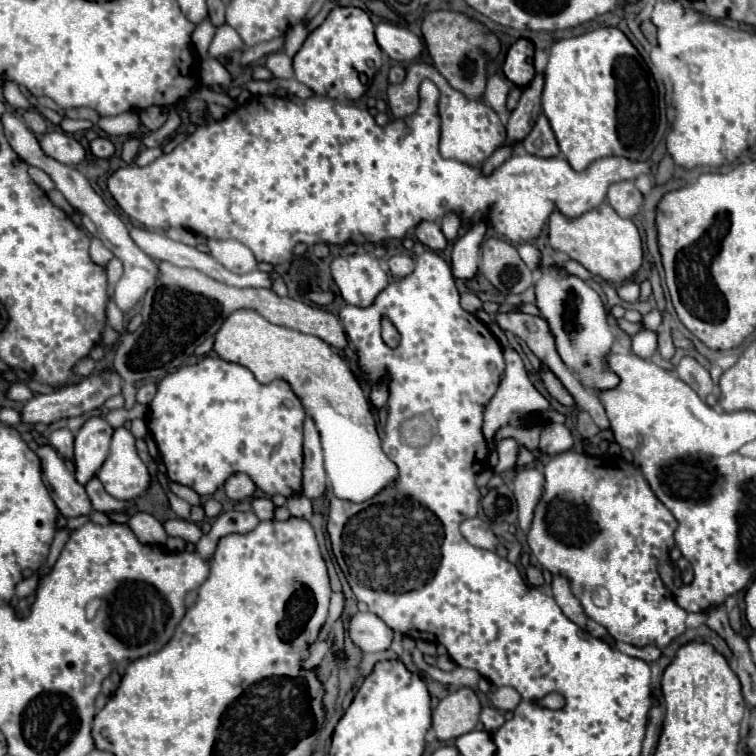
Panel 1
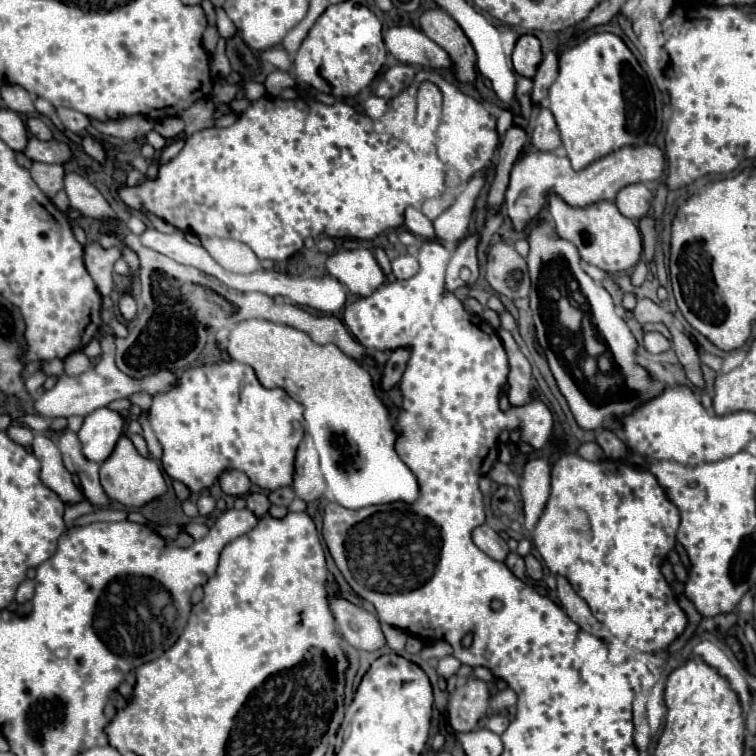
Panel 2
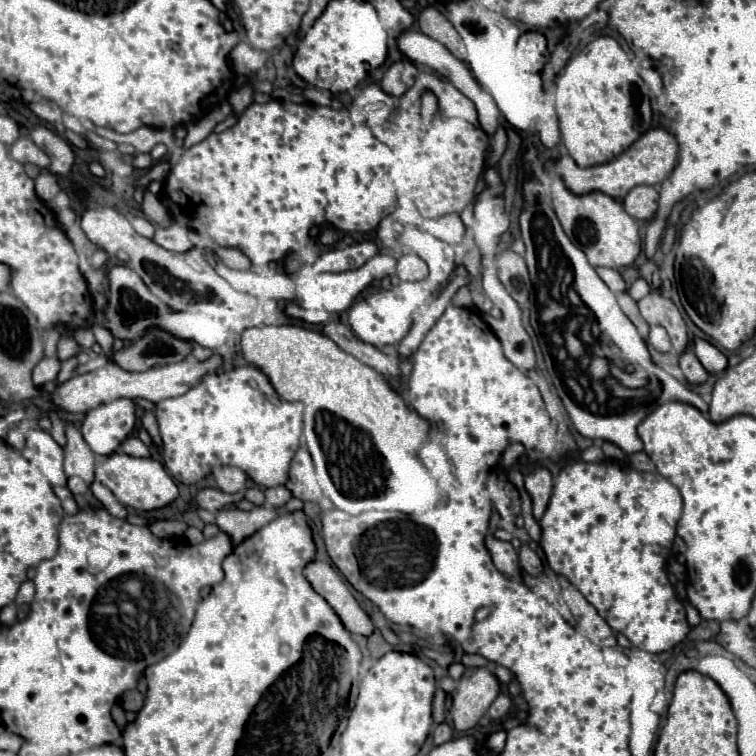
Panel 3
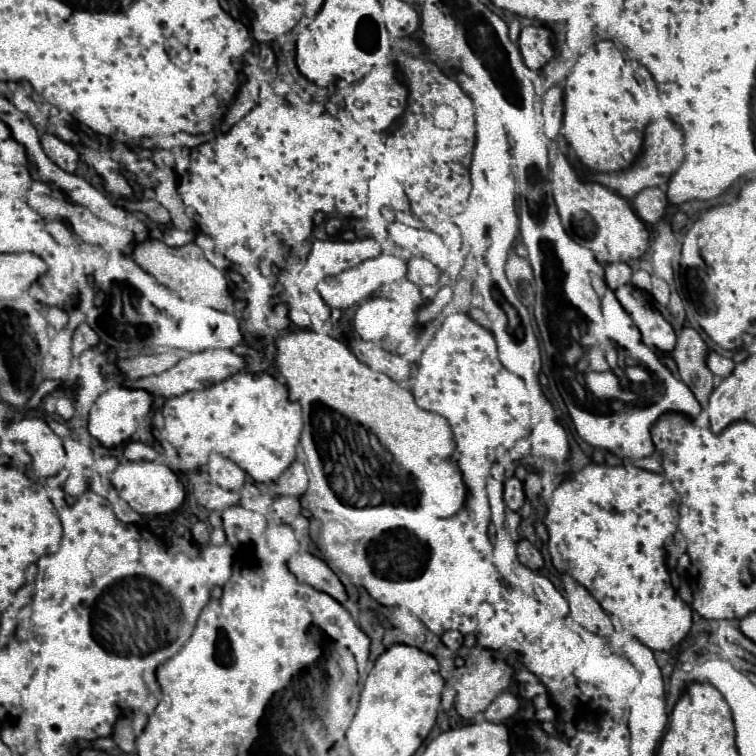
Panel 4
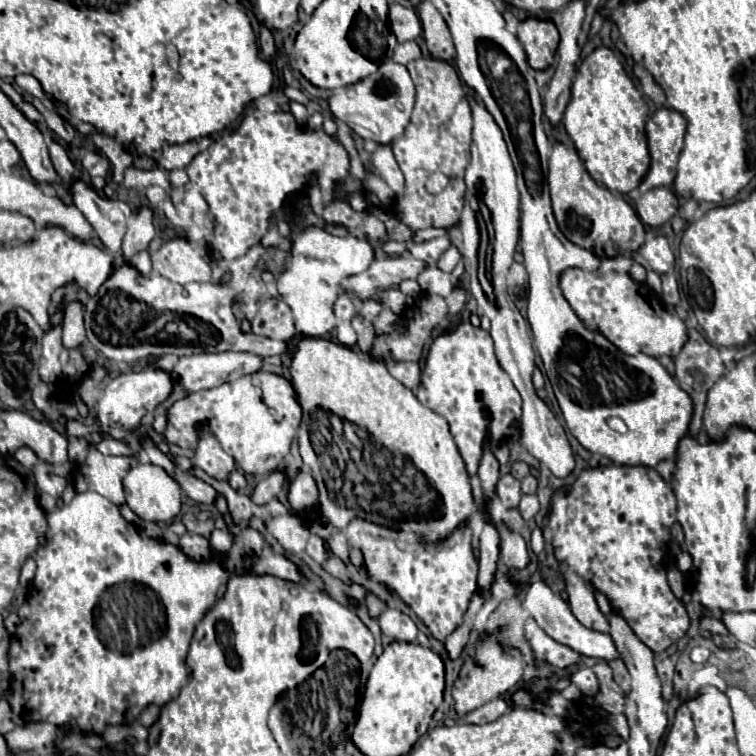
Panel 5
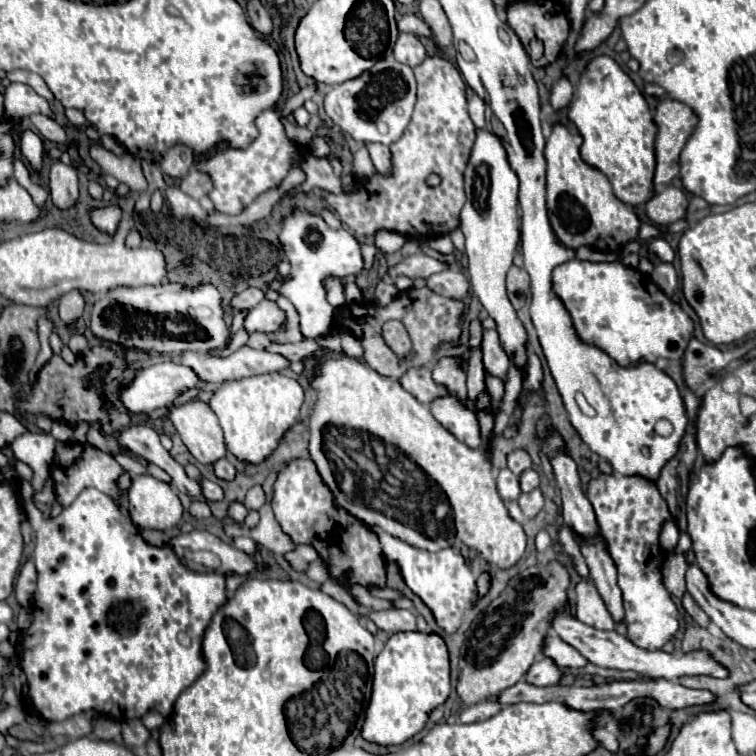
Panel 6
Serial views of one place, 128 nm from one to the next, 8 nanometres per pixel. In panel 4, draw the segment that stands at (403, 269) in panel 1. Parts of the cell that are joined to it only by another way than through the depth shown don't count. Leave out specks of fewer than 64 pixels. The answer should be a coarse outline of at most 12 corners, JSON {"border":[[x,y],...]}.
{"border":[[426,258],[406,262],[406,278],[418,286],[436,284],[440,270]]}

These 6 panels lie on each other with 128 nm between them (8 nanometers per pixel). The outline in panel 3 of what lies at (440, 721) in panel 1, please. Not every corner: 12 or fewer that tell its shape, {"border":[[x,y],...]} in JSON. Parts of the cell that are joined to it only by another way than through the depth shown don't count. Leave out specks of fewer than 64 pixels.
{"border":[[468,668],[452,704],[454,730],[484,716],[500,684],[486,668]]}

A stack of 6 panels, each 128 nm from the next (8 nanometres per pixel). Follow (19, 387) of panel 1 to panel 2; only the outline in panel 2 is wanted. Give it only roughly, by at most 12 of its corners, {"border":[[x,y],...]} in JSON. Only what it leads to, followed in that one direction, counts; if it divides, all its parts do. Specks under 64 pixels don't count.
{"border":[[36,372],[26,378],[26,392],[34,396],[44,384],[46,374]]}

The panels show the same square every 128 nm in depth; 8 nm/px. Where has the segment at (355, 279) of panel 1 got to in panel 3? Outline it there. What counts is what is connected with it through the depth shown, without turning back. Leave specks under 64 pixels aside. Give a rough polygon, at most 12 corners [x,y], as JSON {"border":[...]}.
{"border":[[360,242],[344,250],[326,250],[318,272],[348,272],[364,266],[378,248]]}

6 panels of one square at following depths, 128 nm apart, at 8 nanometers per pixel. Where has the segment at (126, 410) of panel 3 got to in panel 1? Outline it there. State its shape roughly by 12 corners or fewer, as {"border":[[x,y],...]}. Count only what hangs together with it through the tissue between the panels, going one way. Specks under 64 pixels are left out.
{"border":[[84,422],[74,442],[74,476],[86,484],[108,456],[112,428]]}

